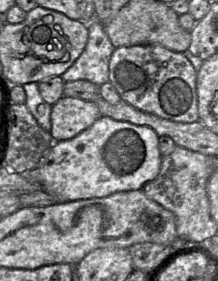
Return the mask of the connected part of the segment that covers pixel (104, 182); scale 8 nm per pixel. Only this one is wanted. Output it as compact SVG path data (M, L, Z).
M101 116L77 136L53 143L38 167L41 172L42 190L54 196L59 203L103 198L121 191L140 190L145 183L153 181L159 174L162 155L158 141L159 136L148 126Z

